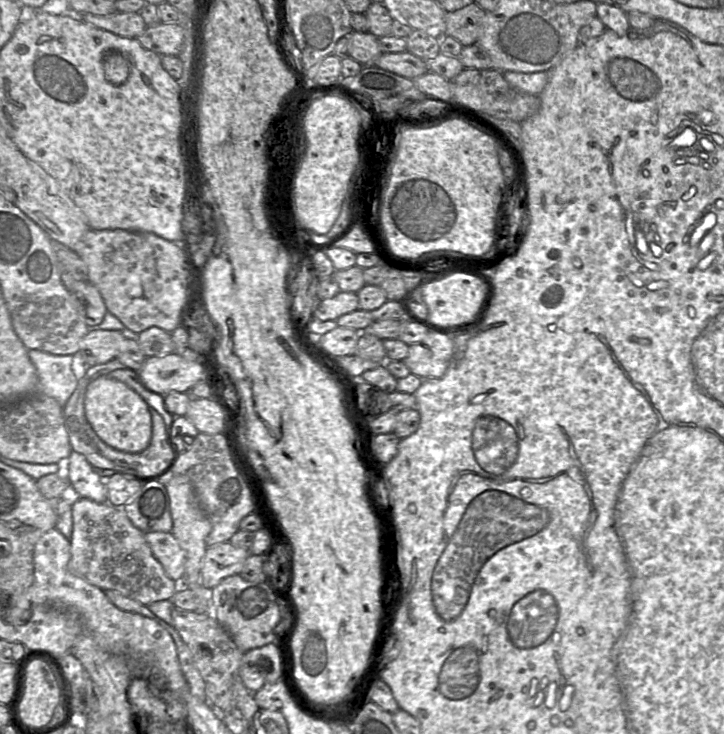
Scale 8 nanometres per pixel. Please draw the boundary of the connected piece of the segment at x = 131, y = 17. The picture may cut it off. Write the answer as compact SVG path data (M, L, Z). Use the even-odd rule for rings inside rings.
M116 12L108 16L96 16L89 13L79 15L85 23L125 38L136 39L147 28L140 13L136 12Z

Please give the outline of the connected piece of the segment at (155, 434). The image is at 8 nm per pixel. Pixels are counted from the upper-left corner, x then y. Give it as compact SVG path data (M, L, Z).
M130 368L117 369L110 372L107 376L119 380L135 392L137 392L149 407L154 408L155 413L151 414L152 437L146 449L138 453L129 453L117 450L105 442L95 433L89 424L84 411L84 398L87 386L93 380L88 373L78 381L77 387L68 399L64 408L64 422L72 450L85 456L93 468L112 469L116 472L131 474L134 477L145 478L161 474L172 462L176 454L171 446L170 429L174 416L169 413L164 406L164 395L155 393L147 389L142 383L138 372Z

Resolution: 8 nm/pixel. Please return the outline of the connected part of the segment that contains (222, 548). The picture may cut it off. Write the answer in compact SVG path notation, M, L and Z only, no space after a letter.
M230 542L209 546L201 561L201 584L213 589L224 578L239 575L250 555L250 549L233 546Z

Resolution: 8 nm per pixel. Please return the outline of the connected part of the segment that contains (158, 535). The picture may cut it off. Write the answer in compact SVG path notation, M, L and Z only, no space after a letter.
M148 532L145 539L169 578L181 580L185 572L185 552L171 532Z

